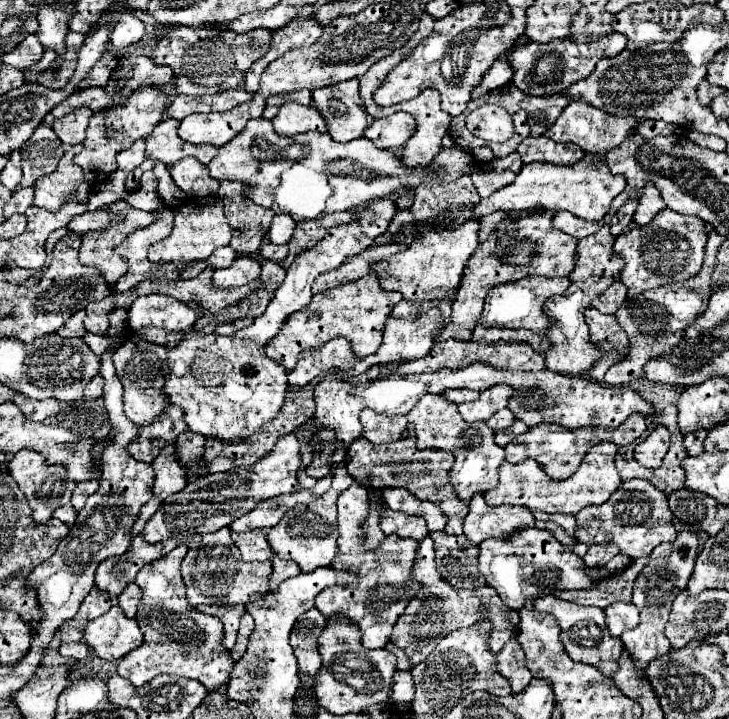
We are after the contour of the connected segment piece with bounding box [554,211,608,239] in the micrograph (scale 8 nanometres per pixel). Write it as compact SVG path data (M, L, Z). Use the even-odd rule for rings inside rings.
M558 211L558 213L554 215L554 227L560 229L560 231L564 231L564 233L570 233L570 235L574 235L574 237L578 237L578 239L596 233L596 231L598 231L600 227L604 227L606 223L608 223L608 221L604 221L604 219L598 221L598 223L588 223L588 221L582 221L582 219L574 217L574 215L568 213L568 211Z

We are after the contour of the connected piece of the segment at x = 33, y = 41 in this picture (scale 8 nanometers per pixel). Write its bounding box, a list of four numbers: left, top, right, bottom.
[2,35,44,69]

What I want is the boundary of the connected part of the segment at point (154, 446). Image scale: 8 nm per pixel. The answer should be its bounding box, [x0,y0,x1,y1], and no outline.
[128,405,186,463]

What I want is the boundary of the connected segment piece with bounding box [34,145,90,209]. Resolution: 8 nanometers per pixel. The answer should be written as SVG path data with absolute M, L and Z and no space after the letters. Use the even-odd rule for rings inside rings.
M70 147L62 161L58 163L56 171L38 179L34 183L34 205L42 209L60 209L62 201L66 201L72 191L76 191L76 197L80 201L88 201L90 195L90 185L84 181L84 173L74 165L74 155L78 153L78 147Z

